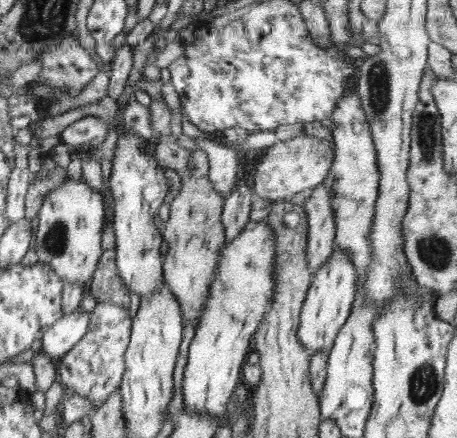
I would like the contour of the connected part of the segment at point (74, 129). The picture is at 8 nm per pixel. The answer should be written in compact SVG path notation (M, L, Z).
M93 115L80 118L68 125L60 134L60 140L69 146L88 146L94 149L108 136L108 123Z

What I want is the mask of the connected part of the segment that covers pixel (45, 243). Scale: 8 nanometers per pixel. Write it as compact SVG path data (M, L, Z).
M84 178L65 180L47 192L38 211L35 250L41 264L48 264L56 276L68 284L78 284L88 289L96 264L102 256L102 232L106 225L107 204L102 191L94 191Z

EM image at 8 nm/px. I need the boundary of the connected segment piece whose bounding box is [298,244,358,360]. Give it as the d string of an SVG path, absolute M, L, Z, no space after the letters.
M334 244L332 256L328 256L326 264L322 264L322 268L313 275L302 305L298 340L306 348L310 360L316 352L329 351L332 348L338 330L348 320L354 299L356 299L356 279L358 276L356 276L356 268L350 260L350 254L346 250L342 250L338 244Z

